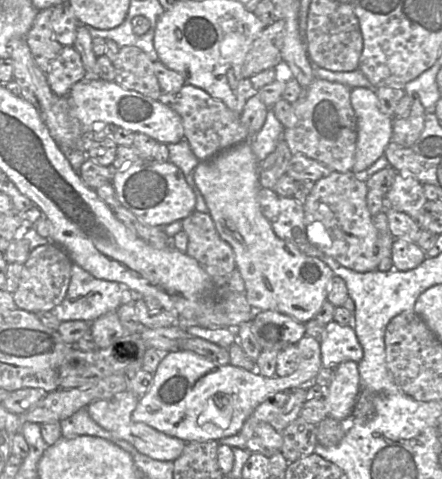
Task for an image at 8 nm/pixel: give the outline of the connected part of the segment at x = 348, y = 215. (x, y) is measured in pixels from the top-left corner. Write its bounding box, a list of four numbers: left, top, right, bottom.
[304,171,380,273]

